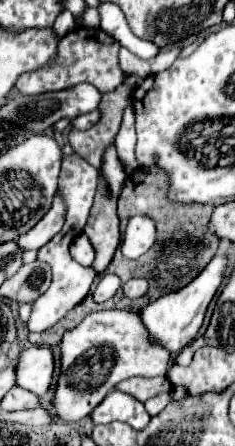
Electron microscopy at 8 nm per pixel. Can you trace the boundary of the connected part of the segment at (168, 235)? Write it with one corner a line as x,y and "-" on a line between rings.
149,167
149,169
137,169
129,175
127,183
125,183
125,189
123,193
119,195
119,221
121,221
121,229
127,227
127,221
133,217
133,215
147,215
155,221
155,227
157,227
157,241
155,245
149,249
149,253
141,255
139,259
131,261
127,257
123,257
121,253
115,253
111,265
107,267
107,273
115,273
121,277
123,283
127,283
129,279
147,279
149,283
149,289
143,297
139,299
125,299
123,291
119,291
111,301
107,303
95,303
93,301
93,295
87,295
73,311
69,311
55,327
43,331
43,333
29,333
27,339
33,343
33,345
45,345
45,347
55,347
59,341
61,341
61,335
73,327
77,327
81,323
81,319
85,319
87,313
93,313
93,311
101,311
101,309
129,309
129,311
141,311
145,305
153,303
155,299
167,295
167,293
173,293
173,291
179,291
181,287
185,287
187,283
191,283
195,279
195,275
199,275
207,263
213,259
217,247
219,247
219,239
207,229
207,223
209,223
209,217
213,213
213,205
187,205
187,207
181,207
175,203
169,203
165,199
165,191
167,189
159,189
159,187
165,187
167,185
167,177
161,169
157,167

